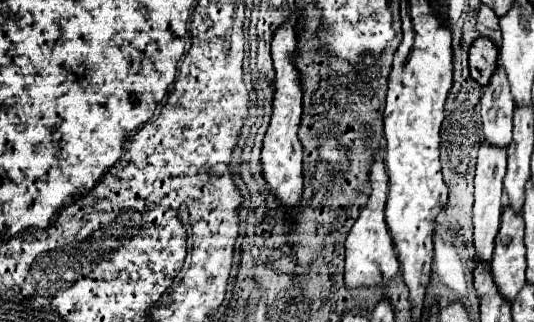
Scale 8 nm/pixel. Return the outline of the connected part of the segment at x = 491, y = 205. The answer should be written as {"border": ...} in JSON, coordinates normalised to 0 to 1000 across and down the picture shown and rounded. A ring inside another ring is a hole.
{"border":[[[901,450],[893,488],[893,537],[890,537],[890,637],[886,637],[886,761],[890,761],[890,817],[919,817],[923,798],[923,748],[938,693],[942,661],[942,550],[949,519],[946,463],[931,463],[919,450]]]}

